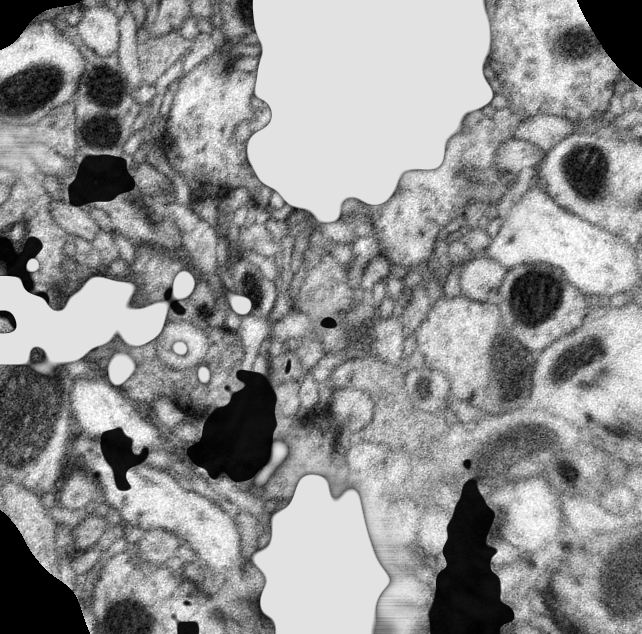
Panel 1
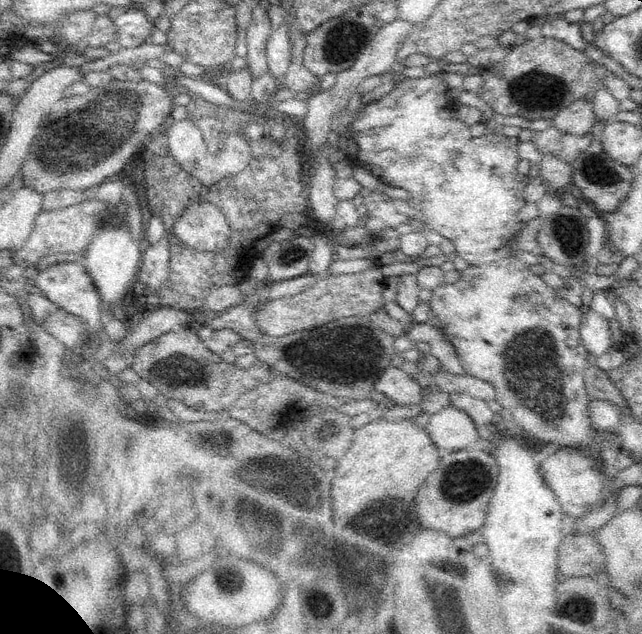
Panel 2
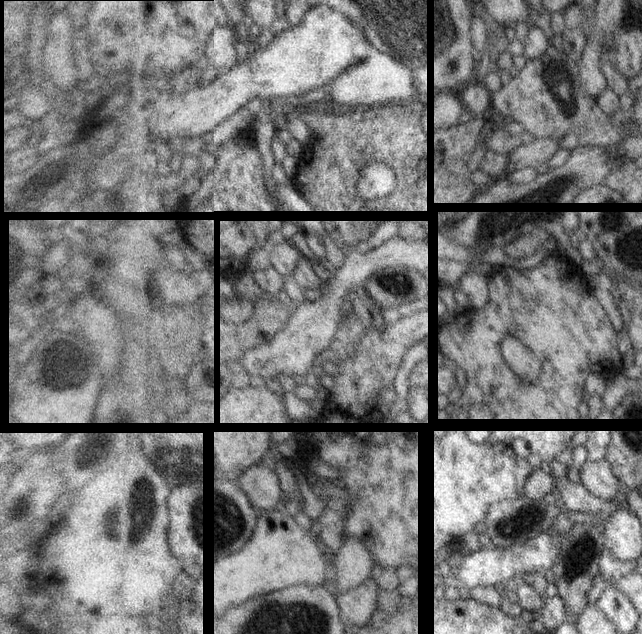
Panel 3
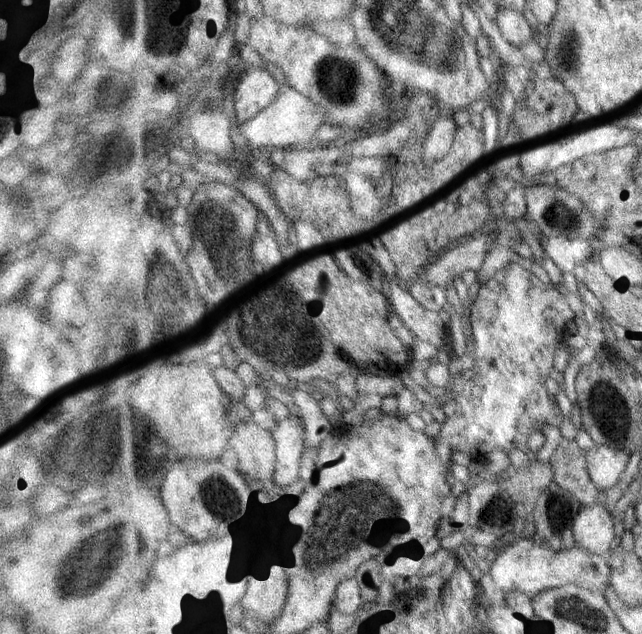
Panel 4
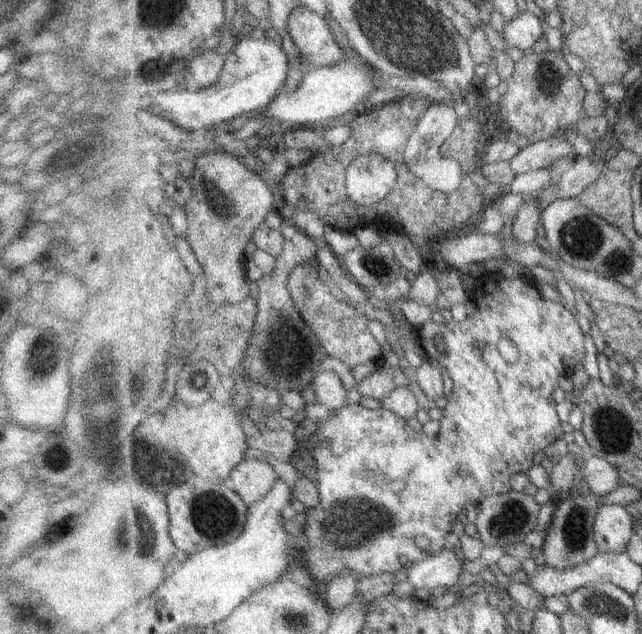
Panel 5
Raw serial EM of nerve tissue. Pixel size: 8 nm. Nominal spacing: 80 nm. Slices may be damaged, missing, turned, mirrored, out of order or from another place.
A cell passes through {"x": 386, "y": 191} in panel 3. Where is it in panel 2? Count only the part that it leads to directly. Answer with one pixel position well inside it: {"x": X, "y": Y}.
{"x": 201, "y": 224}

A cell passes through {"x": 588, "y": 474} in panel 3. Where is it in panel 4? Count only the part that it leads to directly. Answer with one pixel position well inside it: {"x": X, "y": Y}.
{"x": 609, "y": 466}

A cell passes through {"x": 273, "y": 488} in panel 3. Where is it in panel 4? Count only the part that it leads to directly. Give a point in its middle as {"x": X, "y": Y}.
{"x": 254, "y": 447}

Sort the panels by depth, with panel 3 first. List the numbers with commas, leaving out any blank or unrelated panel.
3, 1, 5, 2, 4

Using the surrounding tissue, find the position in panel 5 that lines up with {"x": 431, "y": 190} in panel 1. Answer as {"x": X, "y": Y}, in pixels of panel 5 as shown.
{"x": 367, "y": 482}

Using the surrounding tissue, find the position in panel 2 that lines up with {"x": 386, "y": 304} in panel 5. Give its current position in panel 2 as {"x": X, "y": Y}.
{"x": 332, "y": 255}

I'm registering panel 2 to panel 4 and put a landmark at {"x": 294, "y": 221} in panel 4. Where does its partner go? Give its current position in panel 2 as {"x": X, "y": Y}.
{"x": 199, "y": 307}

